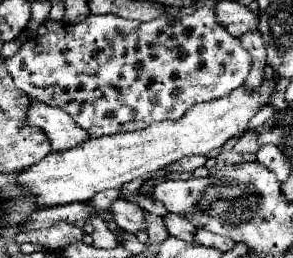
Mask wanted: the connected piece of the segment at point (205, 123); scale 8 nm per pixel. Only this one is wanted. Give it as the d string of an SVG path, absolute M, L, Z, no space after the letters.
M265 81L259 91L235 89L229 97L221 97L209 103L197 103L185 117L177 121L153 123L141 131L117 133L109 137L89 139L73 149L61 153L49 153L39 163L17 173L17 185L29 195L37 197L39 207L67 205L73 201L91 201L95 193L105 189L121 189L125 183L139 179L151 171L163 169L187 155L207 155L213 149L225 145L227 139L237 133L245 133L247 121L271 99L275 93L275 81Z

